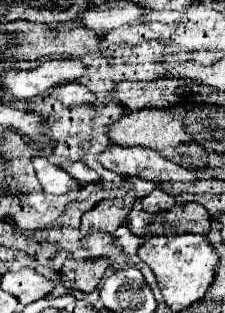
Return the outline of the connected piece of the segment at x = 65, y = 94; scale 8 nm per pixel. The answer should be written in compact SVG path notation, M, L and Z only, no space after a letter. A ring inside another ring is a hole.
M68 83L68 85L60 85L54 87L50 91L52 97L56 97L58 101L64 103L86 103L86 101L96 101L96 93L92 89L86 89L78 83Z

